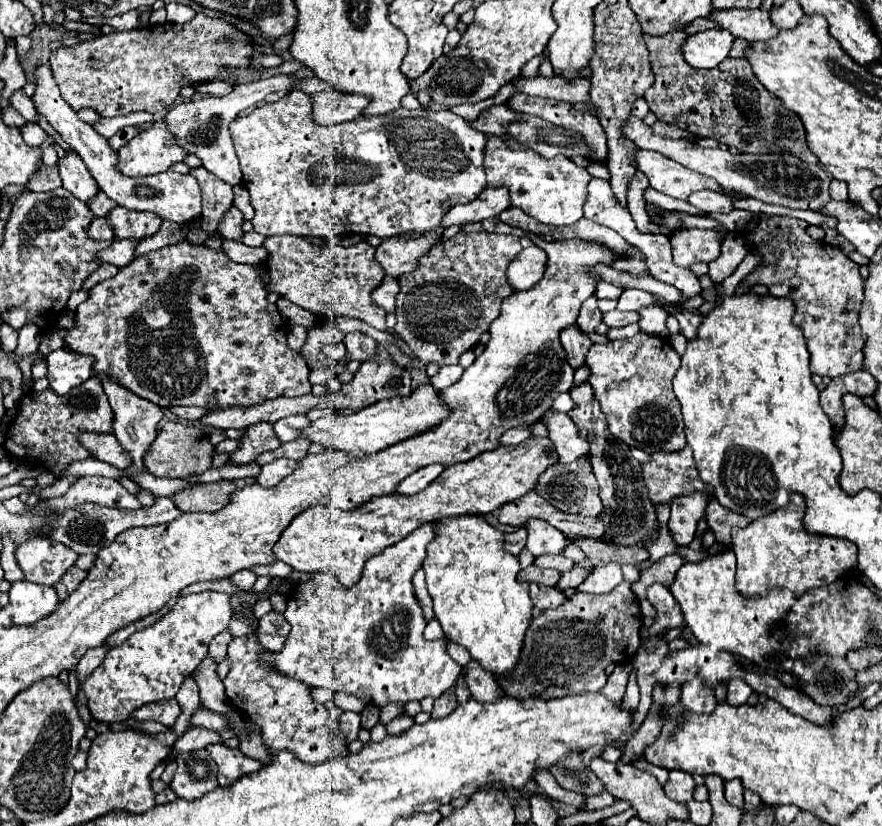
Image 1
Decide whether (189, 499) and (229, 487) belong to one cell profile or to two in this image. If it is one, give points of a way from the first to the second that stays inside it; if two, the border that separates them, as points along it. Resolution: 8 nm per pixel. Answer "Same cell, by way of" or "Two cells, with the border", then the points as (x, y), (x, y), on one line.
Same cell, by way of (209, 497)

